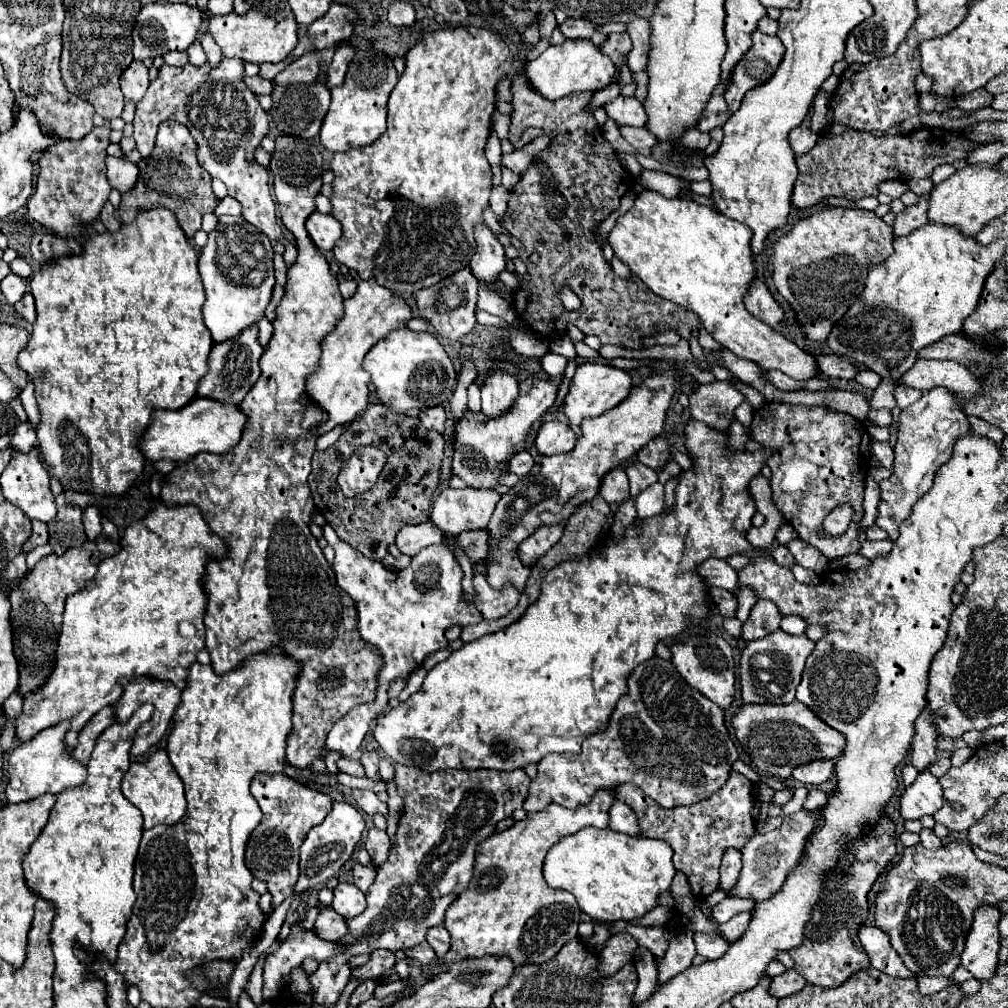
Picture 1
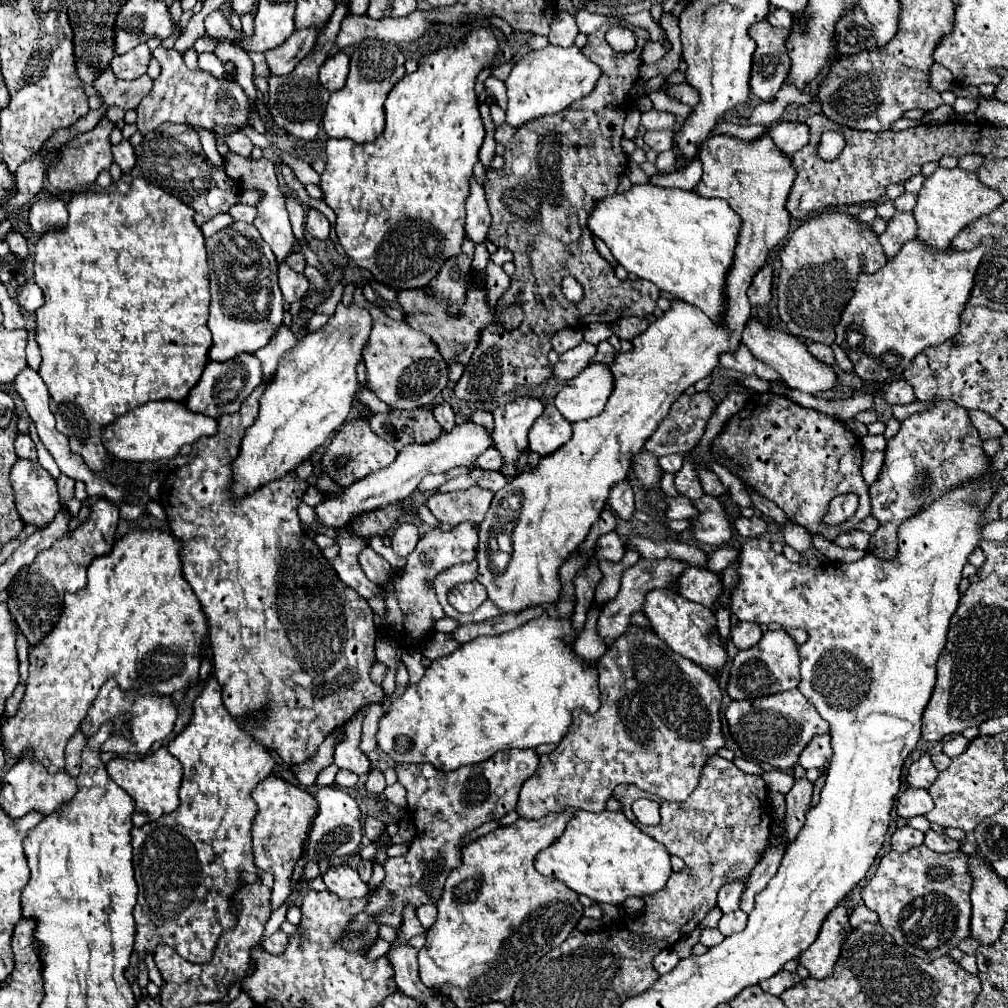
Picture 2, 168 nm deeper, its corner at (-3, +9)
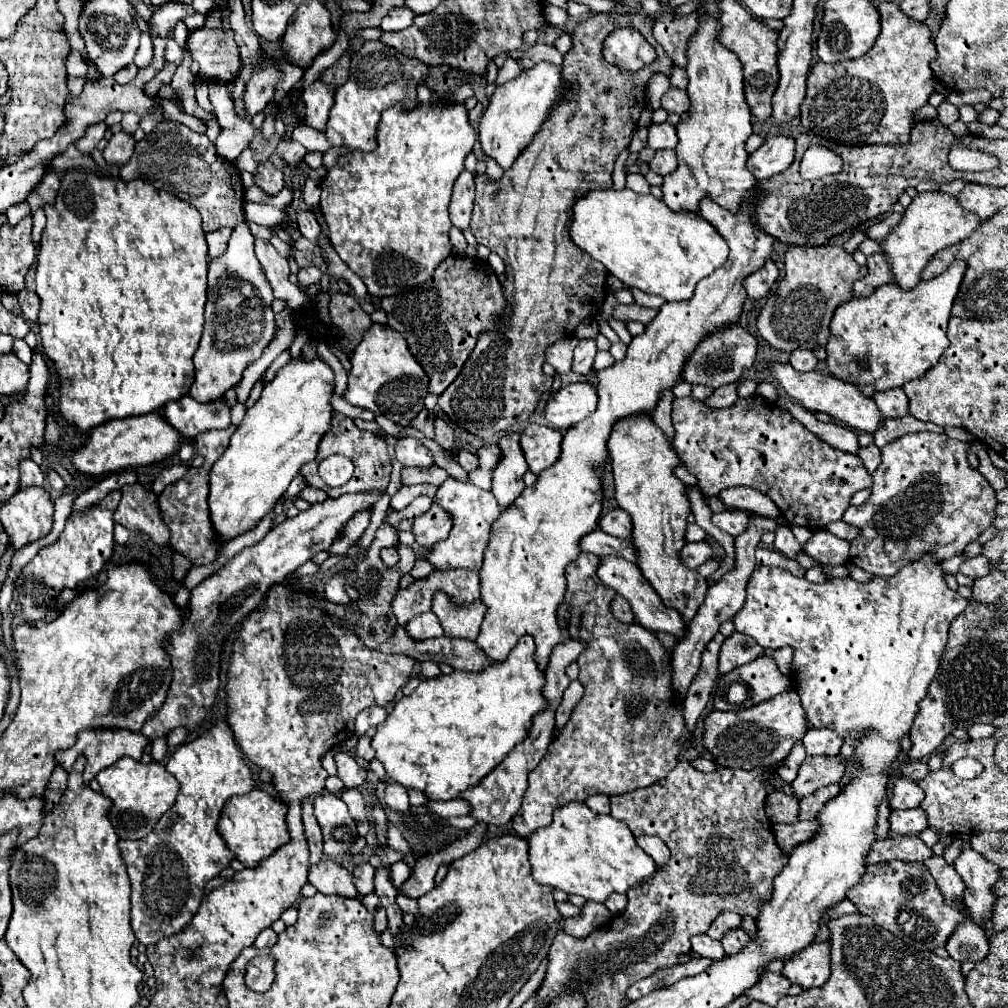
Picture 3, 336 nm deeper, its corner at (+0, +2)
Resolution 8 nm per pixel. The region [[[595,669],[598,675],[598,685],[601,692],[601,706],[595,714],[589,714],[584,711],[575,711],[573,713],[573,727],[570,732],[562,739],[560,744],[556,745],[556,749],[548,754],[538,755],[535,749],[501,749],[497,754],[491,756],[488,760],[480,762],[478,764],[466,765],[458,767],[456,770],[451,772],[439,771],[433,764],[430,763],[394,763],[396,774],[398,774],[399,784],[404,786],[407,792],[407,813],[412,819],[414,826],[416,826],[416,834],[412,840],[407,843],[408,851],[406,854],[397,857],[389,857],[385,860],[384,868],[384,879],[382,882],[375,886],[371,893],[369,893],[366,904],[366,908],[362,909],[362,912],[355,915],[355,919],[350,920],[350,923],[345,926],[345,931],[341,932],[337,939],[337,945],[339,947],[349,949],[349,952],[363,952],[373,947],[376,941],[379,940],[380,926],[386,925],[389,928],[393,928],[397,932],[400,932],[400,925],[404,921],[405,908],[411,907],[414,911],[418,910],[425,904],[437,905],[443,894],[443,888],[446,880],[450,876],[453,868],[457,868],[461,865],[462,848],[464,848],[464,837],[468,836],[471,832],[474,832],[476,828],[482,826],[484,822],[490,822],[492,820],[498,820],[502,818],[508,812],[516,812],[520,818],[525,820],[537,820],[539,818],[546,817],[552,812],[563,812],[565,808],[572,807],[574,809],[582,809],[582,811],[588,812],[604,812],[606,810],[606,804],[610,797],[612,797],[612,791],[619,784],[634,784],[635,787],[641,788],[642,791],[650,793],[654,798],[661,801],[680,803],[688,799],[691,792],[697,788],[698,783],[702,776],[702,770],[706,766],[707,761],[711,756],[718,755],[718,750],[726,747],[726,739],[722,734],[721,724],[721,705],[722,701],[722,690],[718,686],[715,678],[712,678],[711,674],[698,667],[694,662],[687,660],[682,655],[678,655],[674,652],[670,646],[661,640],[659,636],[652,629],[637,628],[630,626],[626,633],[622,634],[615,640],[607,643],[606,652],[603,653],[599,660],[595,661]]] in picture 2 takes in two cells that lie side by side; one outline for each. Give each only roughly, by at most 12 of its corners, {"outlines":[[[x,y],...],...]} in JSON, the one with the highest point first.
{"outlines":[[[652,629],[594,663],[595,714],[539,755],[516,812],[684,802],[726,747],[723,692]],[[533,748],[394,763],[416,834],[337,945],[367,951],[437,905],[464,837],[517,808]]]}

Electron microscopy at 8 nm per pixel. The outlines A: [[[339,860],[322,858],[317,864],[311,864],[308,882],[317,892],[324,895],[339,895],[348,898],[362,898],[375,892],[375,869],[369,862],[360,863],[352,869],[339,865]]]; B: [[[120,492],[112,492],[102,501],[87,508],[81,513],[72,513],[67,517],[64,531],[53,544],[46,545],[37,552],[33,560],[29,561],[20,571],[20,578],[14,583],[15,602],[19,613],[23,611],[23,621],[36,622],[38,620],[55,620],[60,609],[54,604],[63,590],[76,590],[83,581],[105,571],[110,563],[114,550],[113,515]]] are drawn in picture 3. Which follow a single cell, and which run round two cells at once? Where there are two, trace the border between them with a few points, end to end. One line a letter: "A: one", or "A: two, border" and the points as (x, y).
A: two, border (351, 869), (352, 883), (358, 896)
B: one

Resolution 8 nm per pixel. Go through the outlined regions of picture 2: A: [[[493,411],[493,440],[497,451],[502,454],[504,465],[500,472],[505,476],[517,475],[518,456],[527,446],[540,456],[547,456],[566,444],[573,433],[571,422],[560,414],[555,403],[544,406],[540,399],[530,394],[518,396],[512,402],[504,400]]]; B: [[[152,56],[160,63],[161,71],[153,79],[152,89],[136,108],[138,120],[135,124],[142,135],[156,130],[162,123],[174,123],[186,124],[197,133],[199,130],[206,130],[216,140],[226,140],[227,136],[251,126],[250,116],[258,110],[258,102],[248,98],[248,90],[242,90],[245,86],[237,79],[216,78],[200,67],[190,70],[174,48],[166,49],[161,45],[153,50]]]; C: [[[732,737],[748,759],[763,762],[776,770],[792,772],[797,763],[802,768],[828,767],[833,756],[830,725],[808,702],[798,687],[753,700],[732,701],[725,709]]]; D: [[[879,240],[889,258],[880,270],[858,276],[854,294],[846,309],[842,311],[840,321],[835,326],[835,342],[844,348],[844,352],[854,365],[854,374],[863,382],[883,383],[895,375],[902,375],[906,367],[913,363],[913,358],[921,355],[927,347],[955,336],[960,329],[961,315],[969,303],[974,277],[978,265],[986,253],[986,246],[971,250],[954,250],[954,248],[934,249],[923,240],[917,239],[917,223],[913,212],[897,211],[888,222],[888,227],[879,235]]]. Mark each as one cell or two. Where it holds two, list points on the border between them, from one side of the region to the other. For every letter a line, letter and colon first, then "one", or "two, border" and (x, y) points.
A: two, border (545, 406), (528, 430), (527, 440), (529, 445)
B: one
C: two, border (829, 733), (816, 735), (801, 750), (798, 762)
D: two, border (916, 237), (914, 236), (909, 239), (889, 258)

